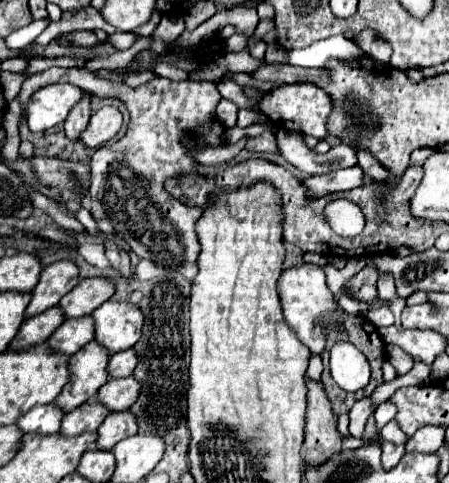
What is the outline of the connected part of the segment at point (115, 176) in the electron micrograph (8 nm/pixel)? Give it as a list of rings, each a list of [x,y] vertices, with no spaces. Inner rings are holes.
[[[50,67],[42,73],[34,73],[24,79],[20,101],[22,105],[38,87],[52,83],[70,83],[96,97],[120,99],[128,113],[130,123],[126,135],[114,145],[100,147],[92,161],[92,183],[90,183],[90,211],[96,219],[112,223],[114,231],[130,243],[132,251],[150,259],[158,267],[174,271],[180,263],[196,261],[200,243],[196,235],[196,221],[202,215],[200,207],[186,207],[170,193],[164,191],[162,183],[182,171],[198,171],[198,163],[190,157],[190,149],[180,143],[180,137],[188,133],[198,145],[224,145],[224,125],[214,117],[214,109],[222,99],[216,83],[200,81],[170,81],[154,77],[140,87],[128,87],[100,77],[88,69],[60,69]]]

